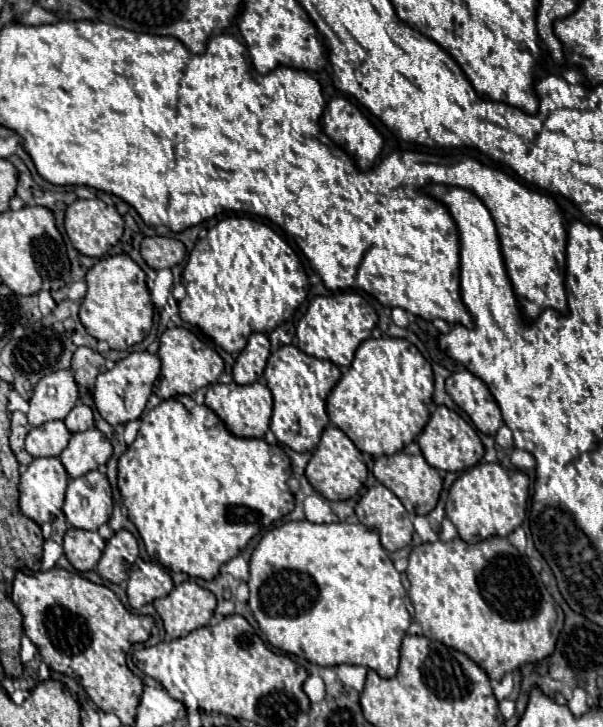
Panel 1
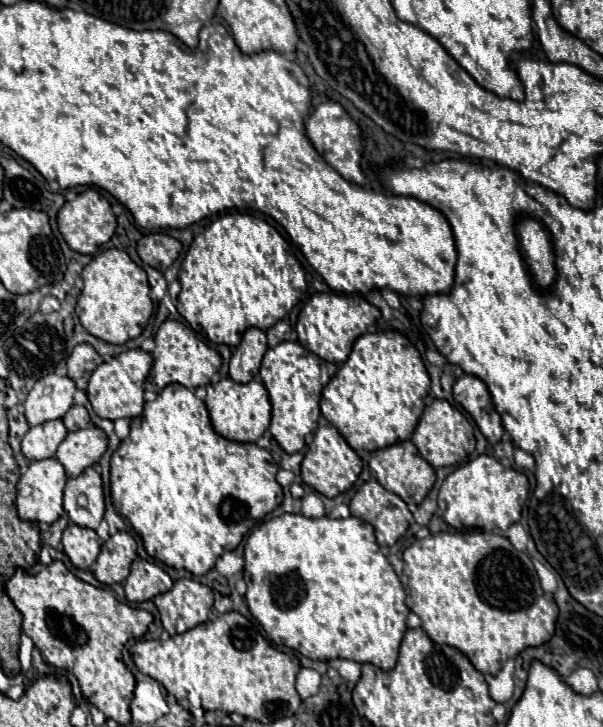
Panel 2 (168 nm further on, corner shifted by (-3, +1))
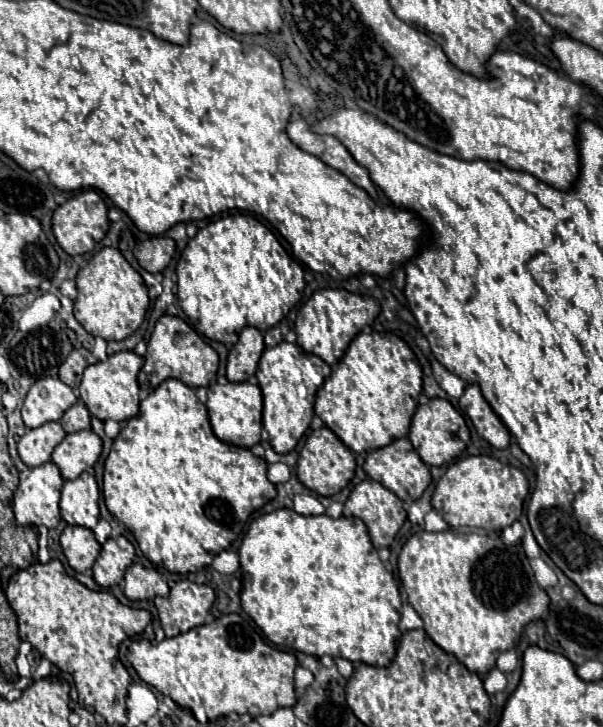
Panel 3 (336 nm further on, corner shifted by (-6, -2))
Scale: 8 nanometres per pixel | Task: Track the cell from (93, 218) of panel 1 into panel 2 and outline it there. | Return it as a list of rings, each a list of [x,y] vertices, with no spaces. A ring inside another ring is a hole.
[[[86,190],[72,202],[66,202],[58,212],[58,230],[62,232],[68,246],[80,254],[96,254],[102,244],[106,244],[116,230],[116,216],[110,202],[96,190]]]

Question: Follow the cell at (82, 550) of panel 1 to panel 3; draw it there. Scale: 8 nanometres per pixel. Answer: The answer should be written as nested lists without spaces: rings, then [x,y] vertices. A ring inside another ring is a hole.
[[[67,525],[61,533],[61,549],[75,571],[87,571],[93,567],[101,545],[91,529],[79,525]]]

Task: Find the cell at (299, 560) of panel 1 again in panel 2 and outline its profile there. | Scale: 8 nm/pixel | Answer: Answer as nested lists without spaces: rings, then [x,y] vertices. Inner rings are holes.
[[[282,514],[260,524],[260,528],[248,536],[244,560],[248,608],[274,644],[288,646],[310,660],[328,662],[346,658],[360,664],[376,664],[384,672],[396,666],[410,610],[394,568],[380,552],[372,524],[356,516],[336,520],[330,516],[306,518],[302,514]]]

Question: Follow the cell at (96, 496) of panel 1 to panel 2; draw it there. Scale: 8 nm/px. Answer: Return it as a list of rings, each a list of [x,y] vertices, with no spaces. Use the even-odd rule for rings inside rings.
[[[86,468],[78,478],[70,478],[64,488],[64,510],[82,528],[96,530],[104,518],[104,486],[94,468]]]

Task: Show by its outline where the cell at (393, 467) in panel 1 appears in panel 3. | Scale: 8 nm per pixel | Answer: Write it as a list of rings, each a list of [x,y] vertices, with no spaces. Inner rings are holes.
[[[401,437],[401,439],[395,439],[393,443],[381,447],[381,449],[375,449],[367,455],[365,463],[363,463],[363,469],[365,473],[381,483],[383,487],[387,487],[389,491],[393,491],[399,499],[405,499],[405,501],[413,501],[413,499],[419,499],[421,493],[427,489],[429,481],[431,481],[431,473],[429,473],[429,467],[419,459],[417,451],[411,447],[411,441],[407,437]]]

